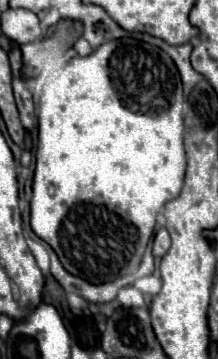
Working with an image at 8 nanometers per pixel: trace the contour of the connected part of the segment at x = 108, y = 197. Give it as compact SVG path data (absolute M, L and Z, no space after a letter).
M126 37L122 41L108 41L100 45L94 53L88 57L76 57L58 77L52 77L46 81L40 97L38 107L38 149L36 149L36 167L34 167L34 179L32 179L32 201L30 201L30 225L32 231L44 239L54 253L58 255L62 267L80 277L88 279L88 283L110 283L112 279L118 279L120 275L132 273L142 261L144 249L148 241L152 239L156 215L164 207L164 203L176 199L180 195L182 183L184 183L184 171L186 171L186 157L184 157L184 123L182 123L182 83L178 69L170 55L162 51L160 47L154 47L150 43Z

